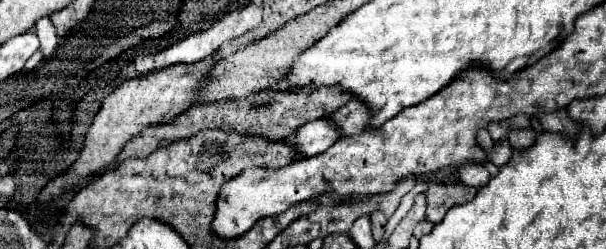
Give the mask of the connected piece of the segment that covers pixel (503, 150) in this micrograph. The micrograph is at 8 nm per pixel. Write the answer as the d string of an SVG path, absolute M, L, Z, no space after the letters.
M500 142L500 144L494 144L492 152L488 154L490 162L494 162L496 166L504 166L510 162L512 158L512 146L508 142Z

